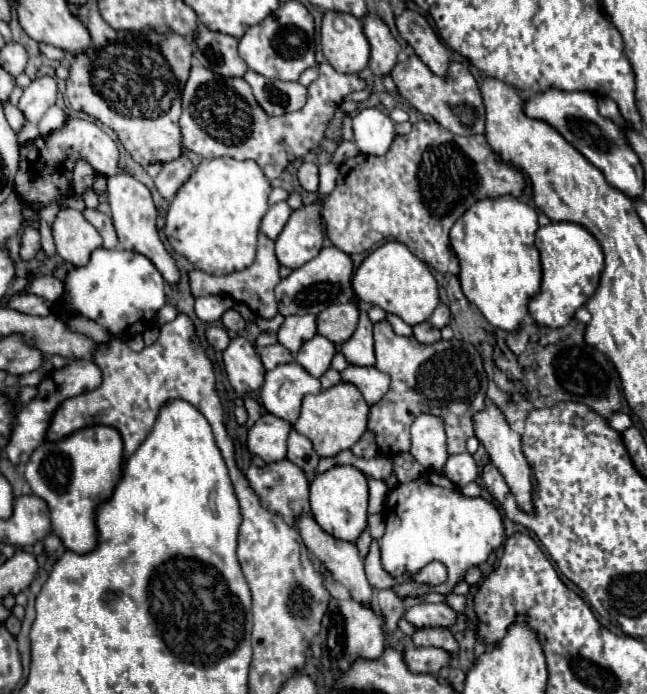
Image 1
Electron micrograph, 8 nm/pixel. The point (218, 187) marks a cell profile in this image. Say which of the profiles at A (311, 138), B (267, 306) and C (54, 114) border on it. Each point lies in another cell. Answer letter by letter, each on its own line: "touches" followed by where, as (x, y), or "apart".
A: touches (243, 160)
B: touches (234, 271)
C: apart

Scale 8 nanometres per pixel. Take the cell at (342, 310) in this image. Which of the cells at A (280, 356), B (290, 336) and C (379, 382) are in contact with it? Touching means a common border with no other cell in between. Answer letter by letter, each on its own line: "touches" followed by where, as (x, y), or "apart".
A: apart
B: touches (316, 323)
C: apart

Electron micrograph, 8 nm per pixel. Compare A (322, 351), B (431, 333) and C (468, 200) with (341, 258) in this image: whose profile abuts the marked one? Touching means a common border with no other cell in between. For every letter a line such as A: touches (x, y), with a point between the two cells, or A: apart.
A: apart
B: apart
C: touches (339, 248)

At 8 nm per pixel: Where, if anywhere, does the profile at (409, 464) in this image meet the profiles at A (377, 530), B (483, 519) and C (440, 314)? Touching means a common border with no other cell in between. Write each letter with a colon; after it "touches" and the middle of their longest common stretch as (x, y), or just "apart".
A: apart
B: touches (412, 479)
C: apart

